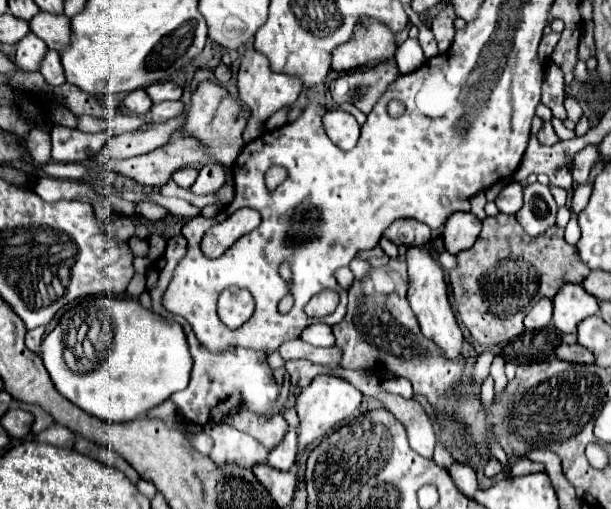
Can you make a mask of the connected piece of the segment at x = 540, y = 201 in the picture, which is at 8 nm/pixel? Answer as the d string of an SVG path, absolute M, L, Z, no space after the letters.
M538 182L524 186L524 206L518 210L516 220L528 236L540 236L552 228L556 224L556 212L558 206L548 186L542 186Z

